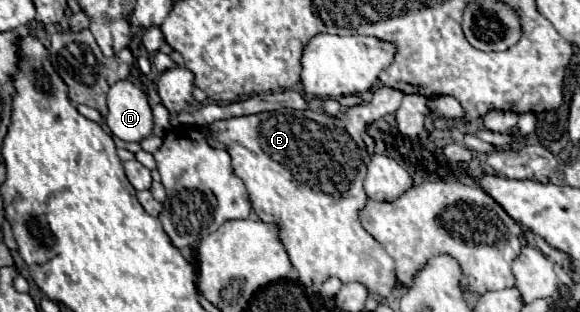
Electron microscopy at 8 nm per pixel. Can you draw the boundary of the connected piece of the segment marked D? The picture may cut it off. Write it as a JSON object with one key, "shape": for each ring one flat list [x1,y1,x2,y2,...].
{"shape":[[131,79,117,81,107,93,107,125,123,141,141,141,153,129,147,95]]}

